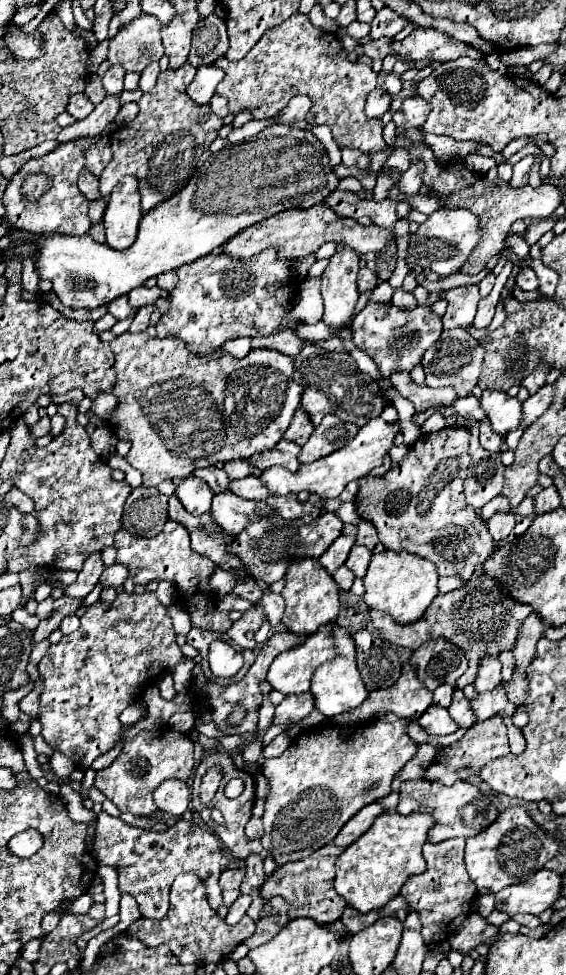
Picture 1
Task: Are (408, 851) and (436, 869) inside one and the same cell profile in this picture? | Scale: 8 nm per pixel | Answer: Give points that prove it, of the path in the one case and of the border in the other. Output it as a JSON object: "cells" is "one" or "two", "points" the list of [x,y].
{"cells":"two","points":[[400,895],[402,887],[405,885],[405,882],[412,875],[422,874],[426,870],[427,863],[423,858],[422,849],[428,841]]}

